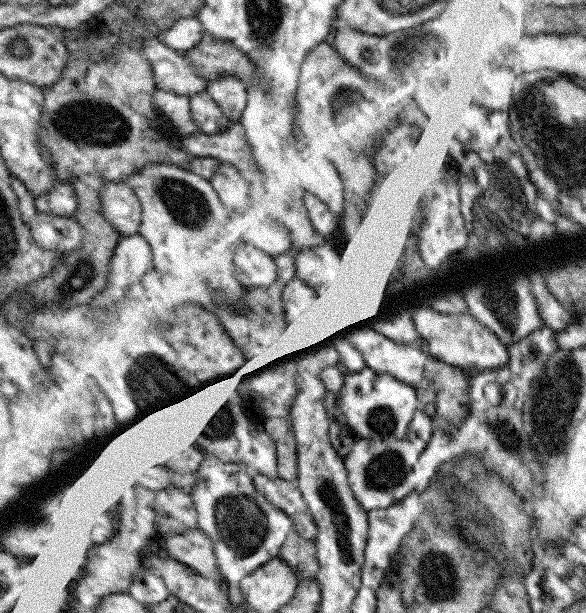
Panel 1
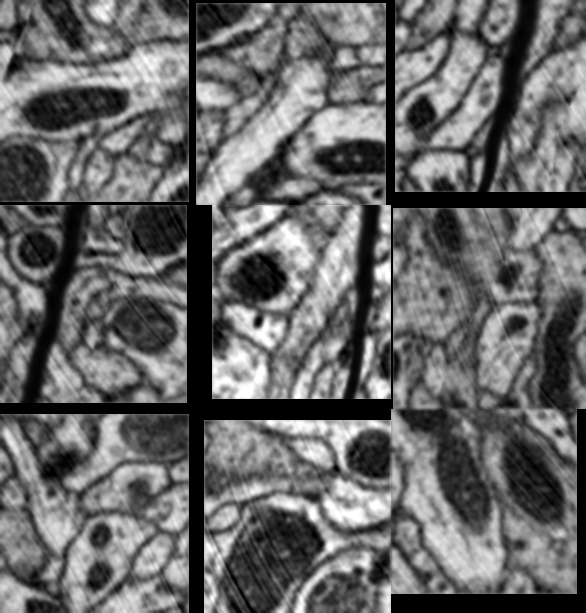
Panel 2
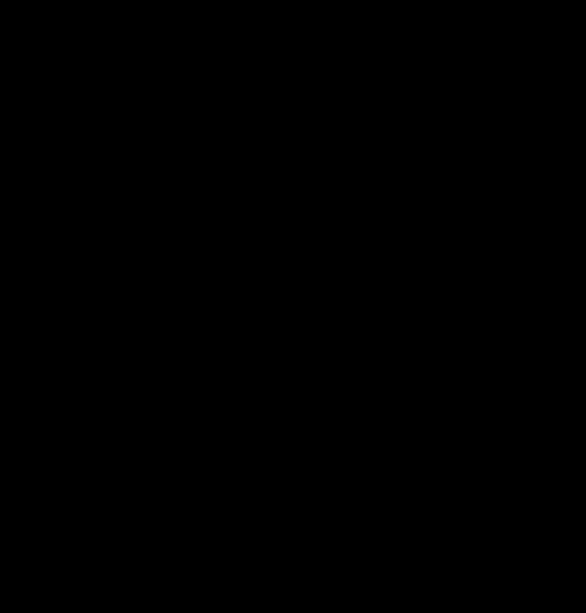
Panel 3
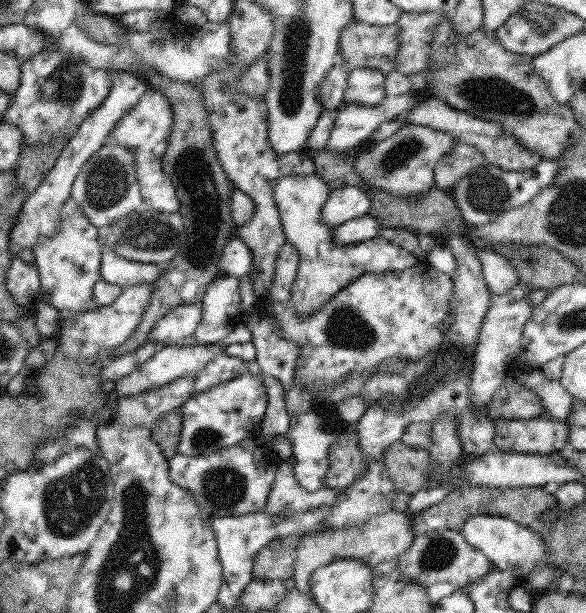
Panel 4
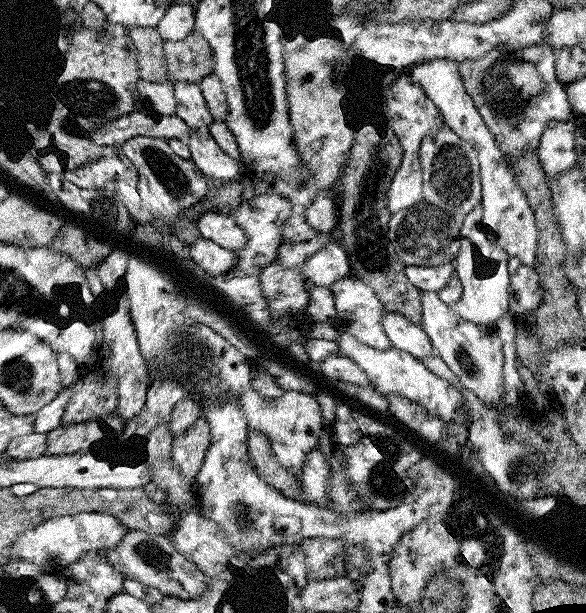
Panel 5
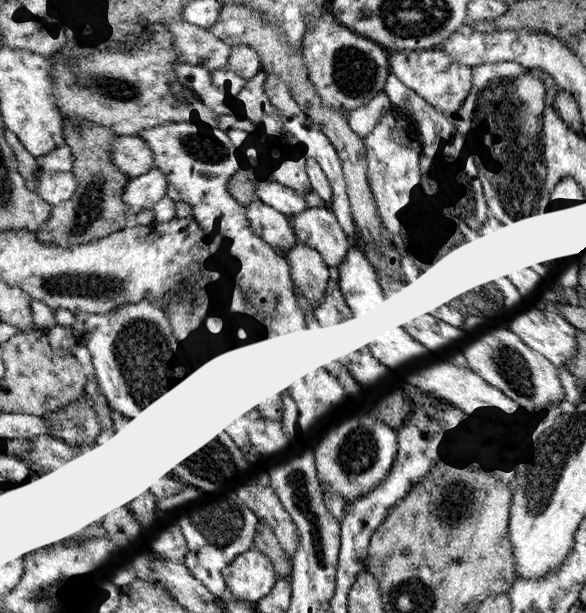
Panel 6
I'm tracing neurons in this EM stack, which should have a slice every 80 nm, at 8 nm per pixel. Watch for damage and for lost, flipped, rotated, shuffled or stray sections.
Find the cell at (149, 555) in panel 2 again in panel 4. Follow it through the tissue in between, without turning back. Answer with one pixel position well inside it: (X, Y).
(179, 322)

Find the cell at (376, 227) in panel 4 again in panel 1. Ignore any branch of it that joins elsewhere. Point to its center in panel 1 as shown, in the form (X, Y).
(255, 269)

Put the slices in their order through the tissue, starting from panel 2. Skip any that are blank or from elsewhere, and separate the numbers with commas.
2, 6, 1, 5, 4

